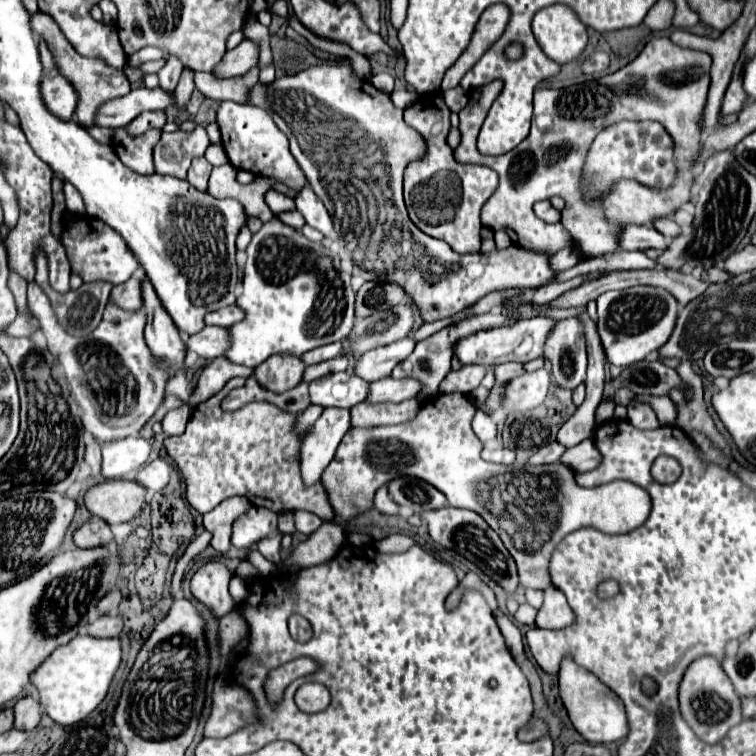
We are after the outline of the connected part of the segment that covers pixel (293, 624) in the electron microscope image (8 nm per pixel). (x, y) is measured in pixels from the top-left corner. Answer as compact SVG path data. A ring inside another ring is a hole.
M291 616L288 619L288 627L292 638L300 643L304 643L312 637L310 623L301 616Z

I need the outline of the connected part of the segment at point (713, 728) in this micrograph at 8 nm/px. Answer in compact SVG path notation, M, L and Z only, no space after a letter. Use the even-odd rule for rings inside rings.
M710 655L698 657L688 665L688 669L680 681L678 703L680 703L680 713L684 715L684 721L696 733L696 737L710 745L722 741L732 727L742 723L740 697L732 689L732 683L728 681L728 675L724 673L720 661Z

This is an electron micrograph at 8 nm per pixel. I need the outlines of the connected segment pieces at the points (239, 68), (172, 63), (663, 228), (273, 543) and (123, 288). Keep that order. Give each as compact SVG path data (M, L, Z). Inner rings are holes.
M244 39L236 49L226 51L220 65L216 65L214 73L218 77L240 77L246 75L250 69L258 67L260 59L260 45L252 43L252 39Z
M166 57L166 65L158 71L160 87L166 89L166 91L174 91L182 69L184 69L184 65L180 65L180 59L178 57Z
M668 217L656 219L652 225L654 225L654 229L656 229L656 231L660 231L660 233L662 233L662 235L666 235L666 237L674 237L674 235L678 235L678 233L680 233L680 227L678 227L672 219L668 219Z
M278 533L276 537L264 539L264 541L258 543L258 551L260 551L270 563L274 563L274 565L278 565L278 563L282 561L282 559L280 559L280 539L282 539L282 535Z
M132 275L126 283L116 285L110 293L110 299L128 311L136 311L144 307L144 299L140 297L140 275Z

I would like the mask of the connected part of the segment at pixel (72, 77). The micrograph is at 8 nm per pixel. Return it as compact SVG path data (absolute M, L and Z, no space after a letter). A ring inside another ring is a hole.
M36 13L32 15L30 19L30 25L34 29L36 35L44 37L48 47L50 47L50 53L56 57L56 69L74 85L74 89L78 91L80 95L80 103L76 107L76 119L80 125L84 127L94 127L96 125L96 111L100 109L100 105L104 105L106 101L112 101L116 97L122 97L130 91L130 83L126 79L126 75L120 71L120 69L112 69L108 67L106 63L102 63L100 59L88 59L88 57L82 57L78 55L66 41L66 37L60 33L58 25L52 21L50 15L44 15L44 13Z

